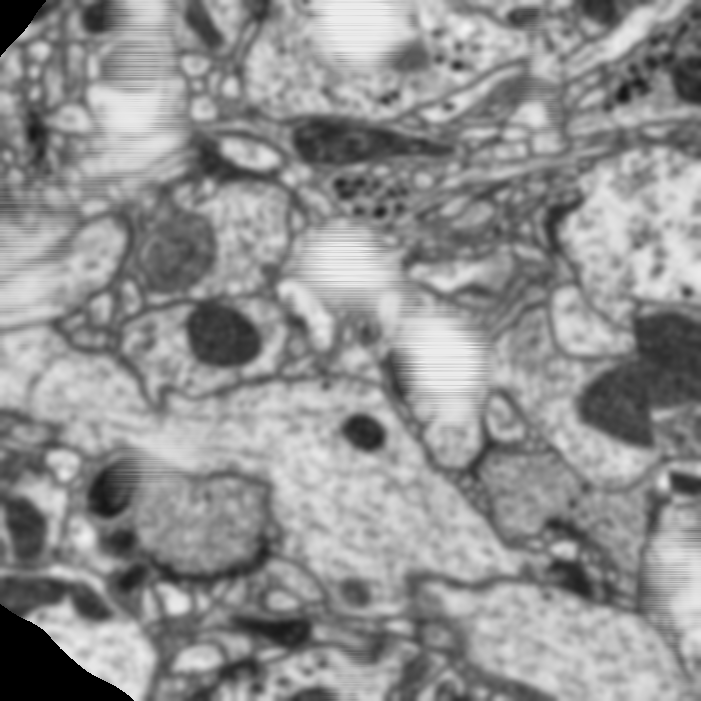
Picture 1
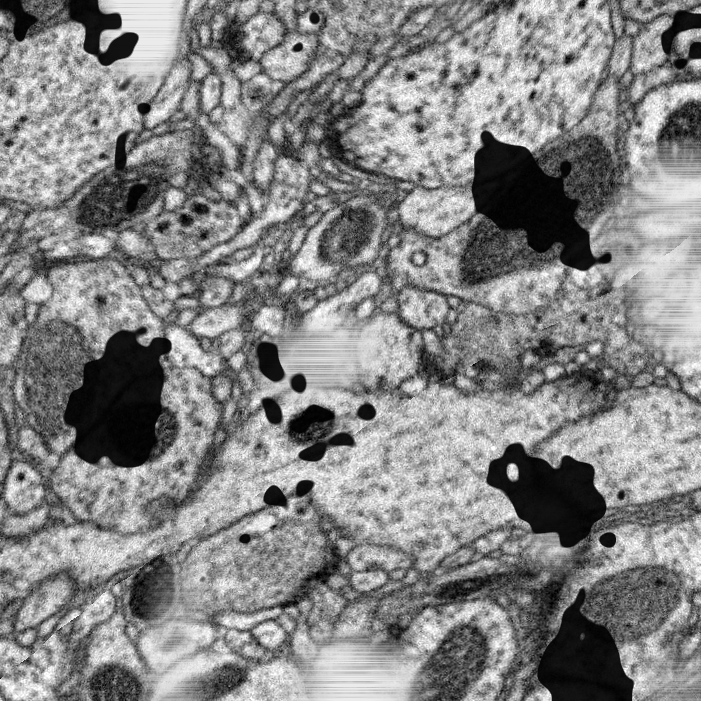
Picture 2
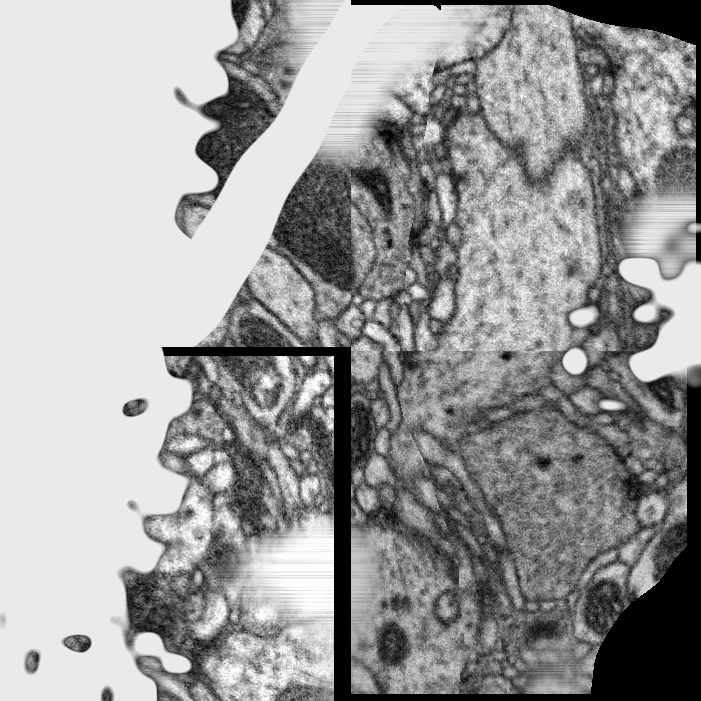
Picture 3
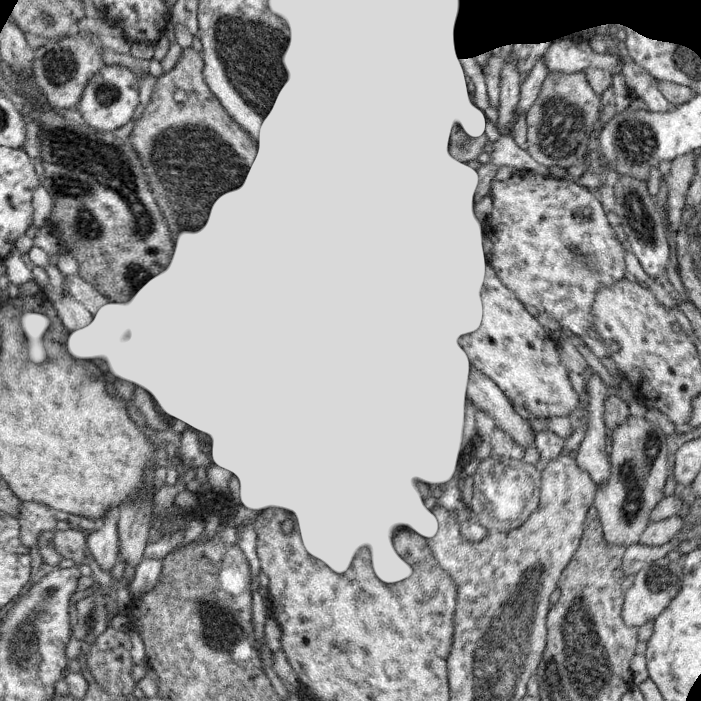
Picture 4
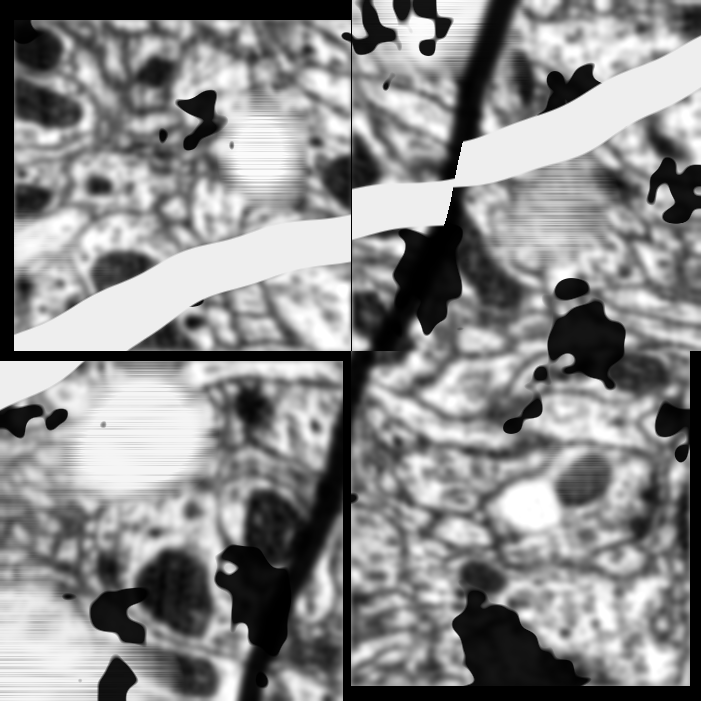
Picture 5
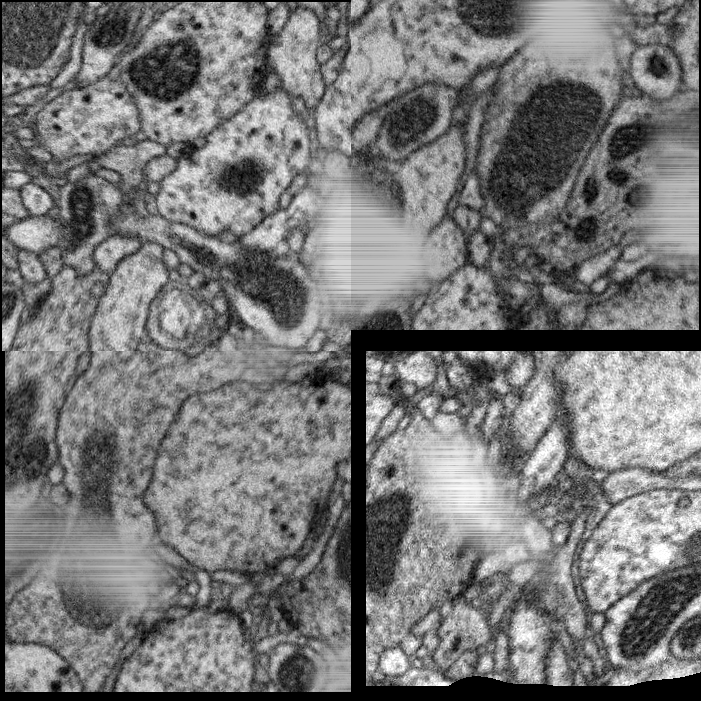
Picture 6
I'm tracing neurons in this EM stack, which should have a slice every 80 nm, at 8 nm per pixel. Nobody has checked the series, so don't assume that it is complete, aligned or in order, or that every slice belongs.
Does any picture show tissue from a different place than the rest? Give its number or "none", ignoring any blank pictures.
5

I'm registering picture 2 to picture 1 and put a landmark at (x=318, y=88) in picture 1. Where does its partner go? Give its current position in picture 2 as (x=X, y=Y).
(x=78, y=162)

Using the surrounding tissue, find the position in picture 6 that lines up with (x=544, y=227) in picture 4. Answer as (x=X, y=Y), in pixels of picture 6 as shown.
(x=212, y=48)

